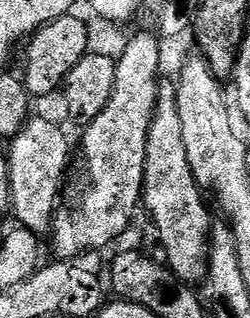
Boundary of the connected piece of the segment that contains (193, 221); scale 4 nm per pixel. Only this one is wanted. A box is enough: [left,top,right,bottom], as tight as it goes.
[142,81,212,284]

